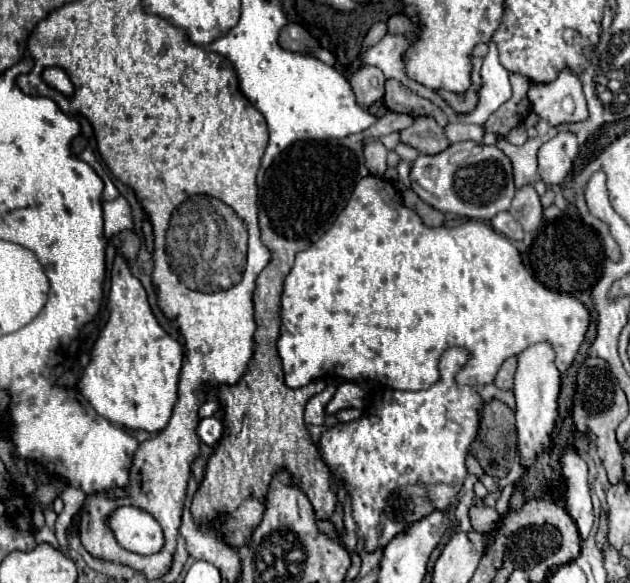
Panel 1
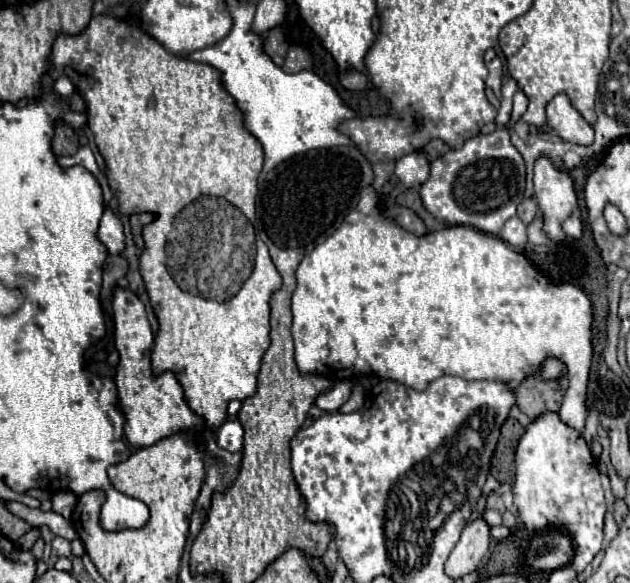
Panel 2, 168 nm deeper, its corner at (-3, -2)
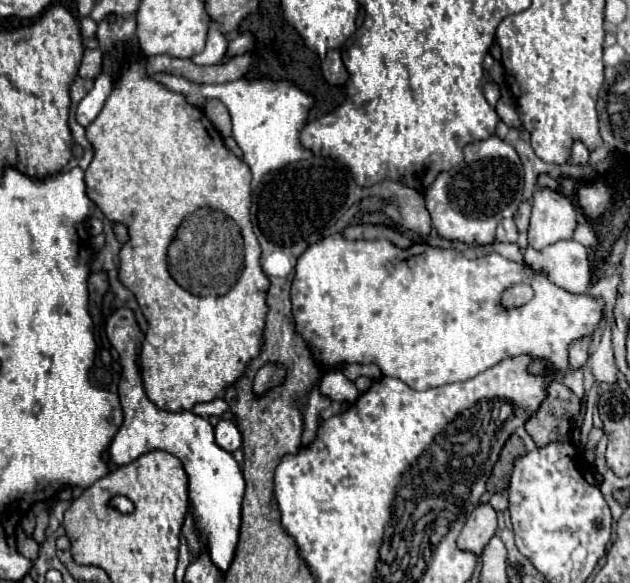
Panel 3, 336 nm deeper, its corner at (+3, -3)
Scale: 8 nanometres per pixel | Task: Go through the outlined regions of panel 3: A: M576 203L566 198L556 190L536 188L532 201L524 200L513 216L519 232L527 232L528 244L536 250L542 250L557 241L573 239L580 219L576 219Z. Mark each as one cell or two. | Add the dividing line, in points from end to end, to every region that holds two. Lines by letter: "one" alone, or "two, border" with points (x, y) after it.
A: two, border (531, 201), (530, 216), (527, 231)

